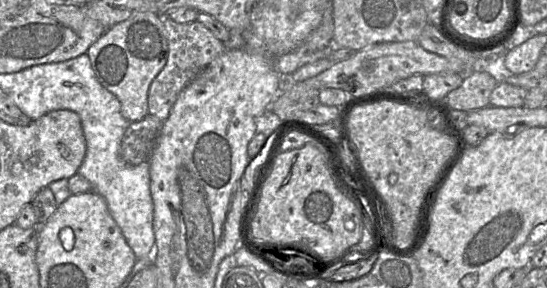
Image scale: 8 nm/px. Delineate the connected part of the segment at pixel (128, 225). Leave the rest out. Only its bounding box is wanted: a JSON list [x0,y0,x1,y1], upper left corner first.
[78,152,155,259]

